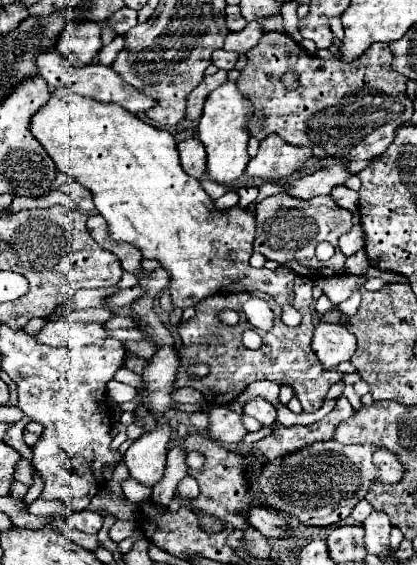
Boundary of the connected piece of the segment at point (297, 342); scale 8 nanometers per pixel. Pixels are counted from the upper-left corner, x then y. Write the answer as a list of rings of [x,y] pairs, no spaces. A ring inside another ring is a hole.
[[[303,276],[296,277],[296,287],[294,287],[294,299],[292,305],[302,313],[302,323],[298,327],[288,327],[282,323],[282,319],[274,319],[274,325],[270,331],[258,331],[262,337],[262,347],[256,351],[248,351],[242,345],[242,331],[246,327],[252,327],[242,311],[242,305],[248,301],[248,297],[259,297],[270,303],[274,310],[274,317],[282,317],[282,311],[276,309],[276,302],[273,298],[264,293],[230,293],[230,295],[214,295],[198,305],[198,311],[192,319],[182,321],[178,325],[178,335],[182,339],[180,345],[180,355],[182,355],[182,365],[180,371],[188,371],[192,363],[208,363],[210,373],[206,377],[188,377],[186,373],[178,375],[176,387],[194,387],[198,389],[210,405],[226,405],[238,397],[238,393],[248,387],[256,379],[272,379],[278,385],[290,385],[296,393],[296,397],[302,403],[302,409],[306,413],[314,413],[320,409],[324,395],[328,387],[336,381],[342,379],[342,373],[336,369],[324,369],[314,351],[310,349],[312,333],[314,333],[314,323],[310,315],[310,305],[312,297],[312,281]],[[218,309],[236,309],[240,313],[240,323],[236,327],[222,325],[220,319],[216,317]]]

